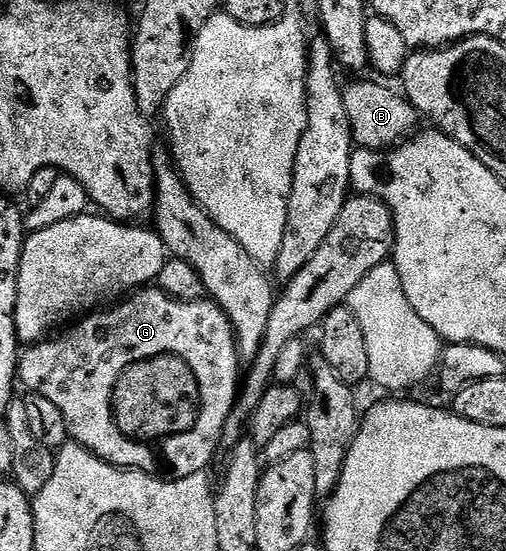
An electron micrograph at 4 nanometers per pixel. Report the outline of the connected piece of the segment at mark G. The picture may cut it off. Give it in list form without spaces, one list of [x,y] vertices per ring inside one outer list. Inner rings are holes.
[[[141,288],[126,298],[129,298],[126,302],[121,302],[110,310],[101,308],[74,321],[68,328],[62,329],[60,333],[48,340],[32,343],[26,349],[29,351],[26,354],[24,351],[20,355],[17,363],[17,377],[20,385],[26,386],[24,389],[28,393],[43,396],[46,400],[51,400],[51,404],[59,407],[59,412],[63,412],[63,420],[67,420],[70,439],[78,442],[83,448],[87,448],[96,458],[102,458],[103,461],[126,470],[142,470],[145,474],[164,476],[169,480],[190,478],[193,474],[202,473],[206,469],[204,466],[212,460],[213,453],[219,450],[221,435],[225,433],[225,422],[229,419],[233,404],[239,397],[239,374],[237,378],[239,344],[233,333],[233,323],[221,311],[221,307],[212,300],[180,302],[178,298],[172,298],[170,294],[164,294],[160,288]]]

